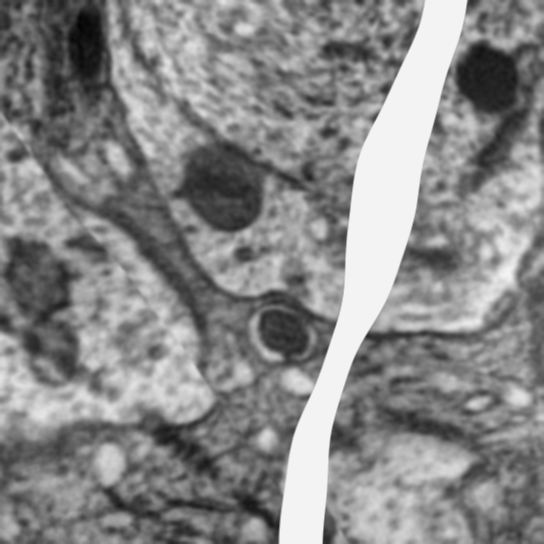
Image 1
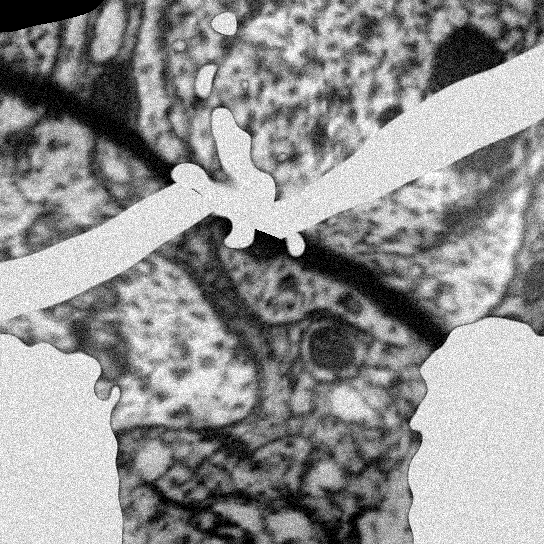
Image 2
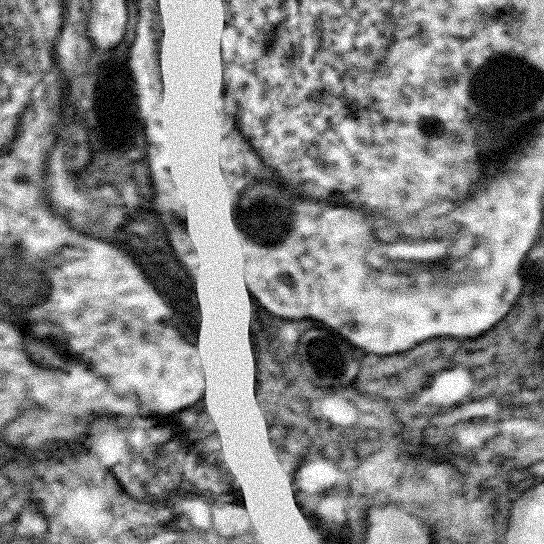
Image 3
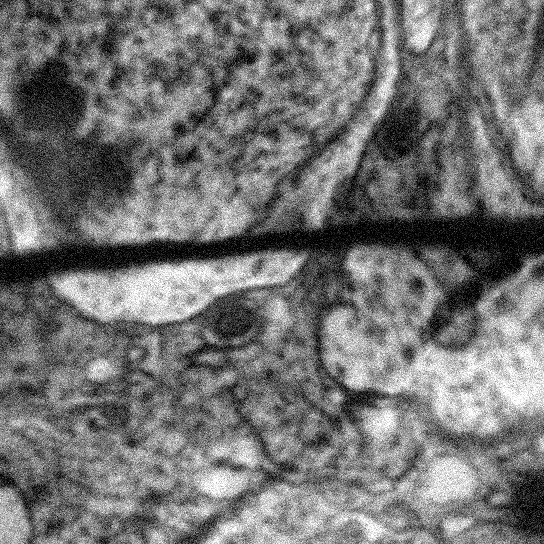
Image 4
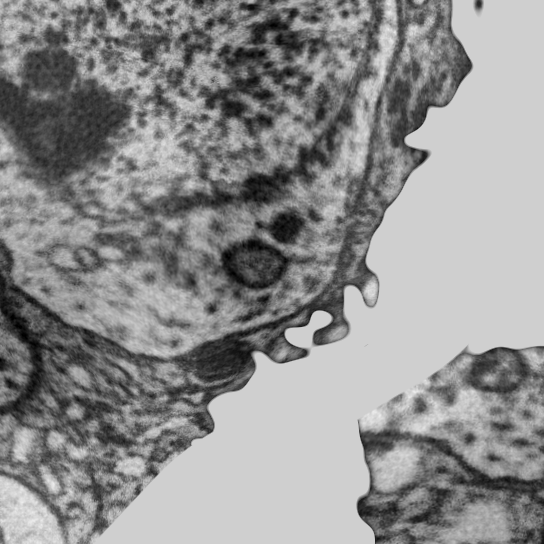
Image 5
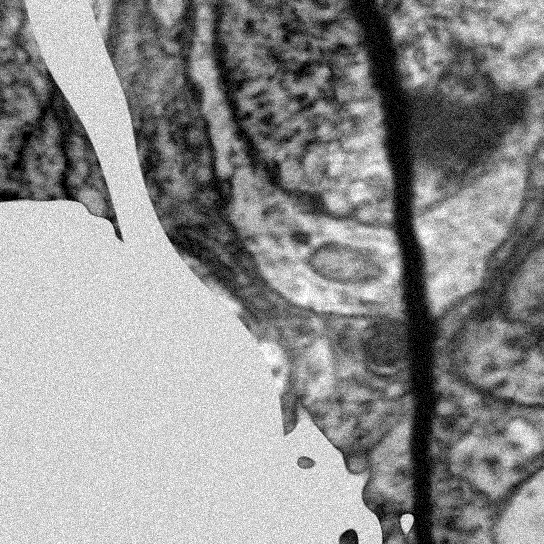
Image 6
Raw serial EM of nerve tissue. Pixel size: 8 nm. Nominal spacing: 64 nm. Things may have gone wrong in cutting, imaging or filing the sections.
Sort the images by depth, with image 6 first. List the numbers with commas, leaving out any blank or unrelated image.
6, 5, 4, 3, 2, 1

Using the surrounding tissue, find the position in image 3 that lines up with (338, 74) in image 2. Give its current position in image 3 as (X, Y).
(360, 88)

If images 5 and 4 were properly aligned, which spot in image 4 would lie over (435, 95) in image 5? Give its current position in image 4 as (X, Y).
(442, 134)

